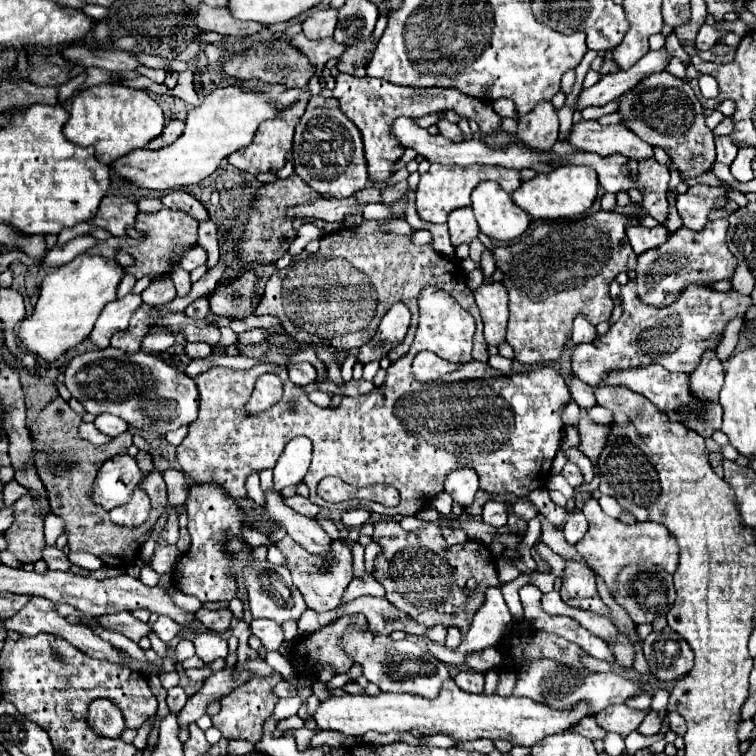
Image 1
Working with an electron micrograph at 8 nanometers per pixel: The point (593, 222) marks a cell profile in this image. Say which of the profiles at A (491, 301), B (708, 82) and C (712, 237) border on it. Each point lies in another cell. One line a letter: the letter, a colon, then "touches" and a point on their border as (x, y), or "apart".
A: touches (508, 308)
B: apart
C: touches (637, 262)

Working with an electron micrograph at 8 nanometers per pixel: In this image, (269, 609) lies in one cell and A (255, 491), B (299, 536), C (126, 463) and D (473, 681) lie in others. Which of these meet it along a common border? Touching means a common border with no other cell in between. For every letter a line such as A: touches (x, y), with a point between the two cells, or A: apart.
A: apart
B: apart
C: apart
D: apart

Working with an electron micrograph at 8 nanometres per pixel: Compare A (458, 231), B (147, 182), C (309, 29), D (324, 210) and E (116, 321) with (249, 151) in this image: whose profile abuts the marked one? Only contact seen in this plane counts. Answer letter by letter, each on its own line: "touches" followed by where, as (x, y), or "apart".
A: apart
B: touches (253, 135)
C: apart
D: apart
E: apart

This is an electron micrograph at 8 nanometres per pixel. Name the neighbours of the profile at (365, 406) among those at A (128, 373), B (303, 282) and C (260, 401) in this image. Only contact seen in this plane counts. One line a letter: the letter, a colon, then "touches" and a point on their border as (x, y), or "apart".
A: touches (198, 401)
B: touches (479, 361)
C: touches (253, 389)

